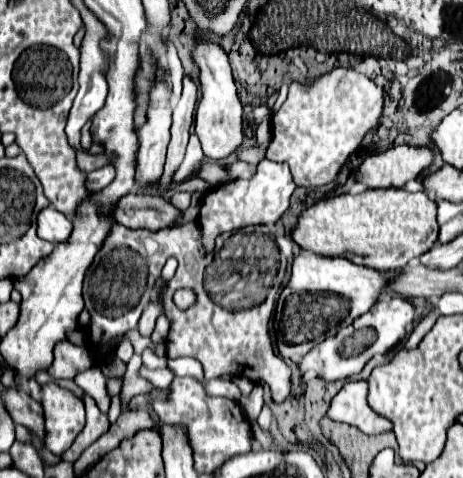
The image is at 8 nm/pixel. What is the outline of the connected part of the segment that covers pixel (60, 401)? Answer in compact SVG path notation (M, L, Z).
M45 384L41 386L41 406L45 416L43 446L59 456L71 446L75 436L85 426L83 400L67 388Z

